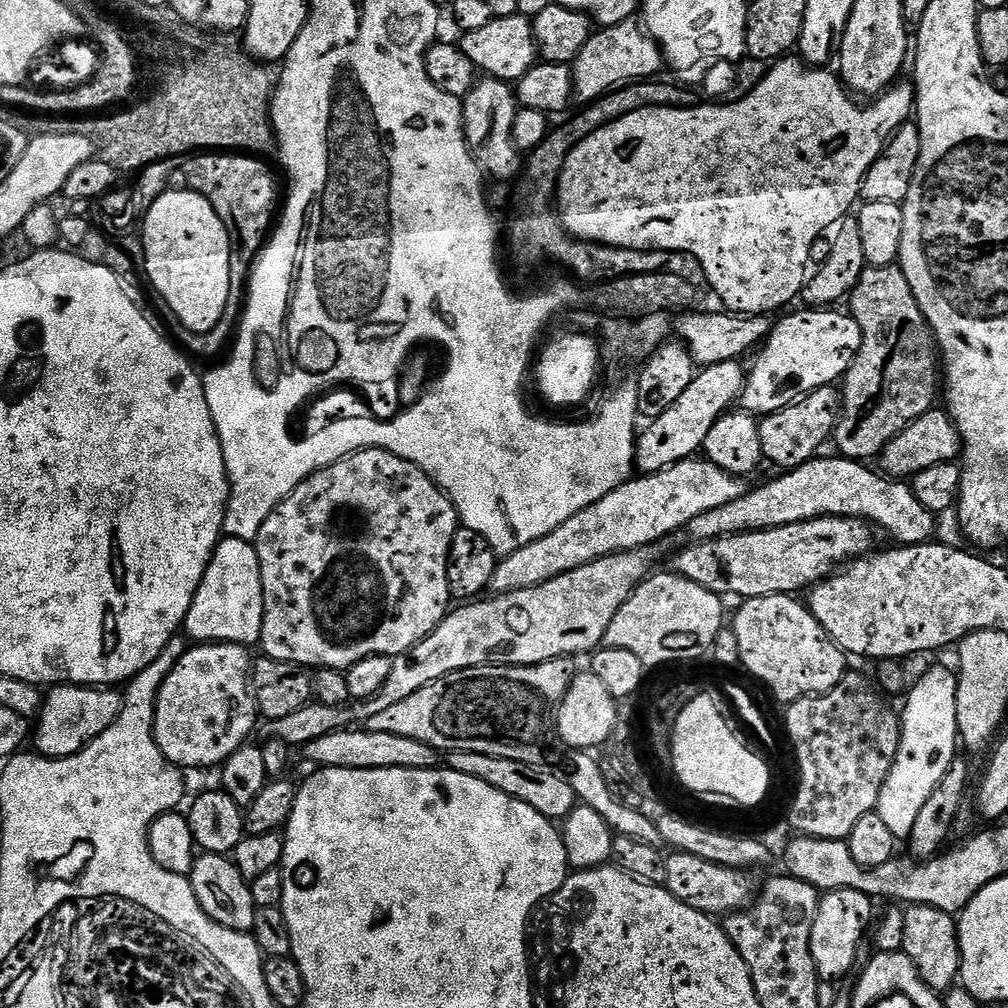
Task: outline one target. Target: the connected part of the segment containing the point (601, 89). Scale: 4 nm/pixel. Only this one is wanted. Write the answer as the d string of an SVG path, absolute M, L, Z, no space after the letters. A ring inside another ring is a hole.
M630 19L593 31L592 37L582 48L582 54L578 54L578 58L571 63L572 81L576 87L574 96L577 101L595 102L621 86L651 81L655 77L652 75L659 68L665 67L664 53L661 52L660 45L636 23L635 19Z

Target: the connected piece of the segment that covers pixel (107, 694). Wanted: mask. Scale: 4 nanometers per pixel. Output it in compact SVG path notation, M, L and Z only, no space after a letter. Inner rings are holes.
M57 684L49 687L40 714L34 720L35 751L49 760L61 760L78 754L90 742L94 742L94 738L106 734L106 730L114 726L123 708L123 695L112 686Z

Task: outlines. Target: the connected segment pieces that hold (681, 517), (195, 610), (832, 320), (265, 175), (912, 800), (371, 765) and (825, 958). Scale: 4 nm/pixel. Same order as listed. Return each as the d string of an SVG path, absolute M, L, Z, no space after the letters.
M707 458L683 460L661 472L649 472L629 478L610 494L606 494L606 498L566 518L562 526L550 530L550 534L546 534L541 540L530 542L514 550L514 554L503 557L494 570L494 578L490 585L491 591L499 594L533 588L542 582L550 582L550 578L558 578L570 570L578 570L582 565L594 562L598 558L606 558L615 552L634 550L647 544L653 545L663 541L665 539L663 536L668 536L671 532L678 531L679 528L683 529L691 520L698 518L698 514L706 514L718 506L726 506L726 502L734 502L734 498L745 496L750 488L749 485L744 484L747 483L741 477L730 475L717 464L710 463Z
M224 536L212 552L206 574L184 619L183 631L192 642L256 646L260 643L263 621L264 591L256 545L251 540Z
M804 310L808 312L792 312L789 316L777 319L772 326L772 333L763 341L760 354L747 369L744 378L744 389L738 401L743 411L757 417L769 416L772 412L782 410L796 403L801 396L808 396L815 388L827 388L835 385L854 362L858 350L862 346L862 330L858 322L847 311L840 310Z
M212 154L212 184L208 184L208 192L212 192L210 206L214 206L218 218L222 218L228 227L228 235L233 242L230 296L246 296L254 261L274 224L272 207L276 204L276 180L260 160L263 159L252 154Z
M932 668L916 685L909 687L906 692L908 701L902 707L900 722L900 745L898 754L894 758L894 766L890 766L890 774L886 774L886 782L882 782L882 794L878 794L875 812L882 818L882 822L890 829L890 834L898 838L907 838L910 830L914 830L914 822L922 806L934 794L934 786L942 782L946 770L958 758L958 714L956 713L956 677L957 673L948 668Z
M349 726L338 732L331 732L314 742L303 745L302 752L320 768L341 768L342 770L378 770L379 768L434 768L437 767L437 749L414 738L402 738L398 734L382 734L361 730L355 732Z
M834 890L821 895L818 914L814 918L814 930L810 930L810 954L821 981L839 982L843 976L851 974L860 956L860 943L867 932L869 935L873 923L872 904L873 897L858 894L858 890Z

